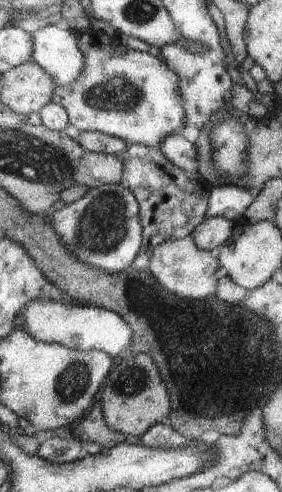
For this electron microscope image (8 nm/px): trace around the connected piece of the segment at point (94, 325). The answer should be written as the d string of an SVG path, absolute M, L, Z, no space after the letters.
M33 300L17 316L17 330L29 332L33 338L47 342L57 342L67 348L80 351L100 350L117 358L131 349L133 332L131 326L118 313L103 307L91 305L71 306L65 300Z

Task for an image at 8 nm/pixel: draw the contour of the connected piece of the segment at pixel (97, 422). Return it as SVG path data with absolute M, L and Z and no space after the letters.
M99 401L93 403L88 414L68 431L86 444L97 442L102 449L113 448L127 440L126 434L115 432L107 426L105 416L103 416L103 406Z

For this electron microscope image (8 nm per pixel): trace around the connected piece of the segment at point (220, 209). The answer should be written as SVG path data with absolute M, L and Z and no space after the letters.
M231 185L209 186L205 216L227 218L234 222L245 217L247 206L253 202L255 192Z

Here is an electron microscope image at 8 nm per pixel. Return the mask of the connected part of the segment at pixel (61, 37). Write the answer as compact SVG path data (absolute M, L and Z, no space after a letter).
M48 24L35 31L34 58L58 86L69 86L85 70L85 55L79 46L78 34L73 30Z

